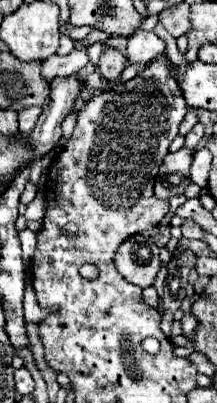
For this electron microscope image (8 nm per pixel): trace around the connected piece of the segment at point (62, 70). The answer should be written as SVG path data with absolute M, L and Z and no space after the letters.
M80 47L68 53L66 57L60 57L60 55L48 57L48 61L44 63L42 75L46 81L52 81L54 77L70 77L70 75L76 75L86 63L88 63L88 47Z

